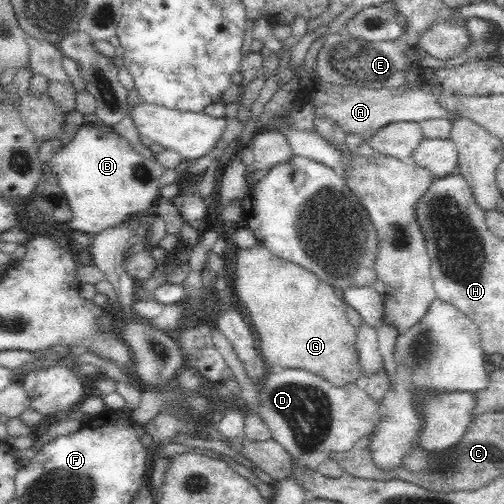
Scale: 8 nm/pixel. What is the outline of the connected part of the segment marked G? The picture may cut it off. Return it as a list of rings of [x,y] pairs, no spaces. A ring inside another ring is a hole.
[[[260,242],[252,248],[242,248],[236,252],[234,293],[238,296],[240,310],[252,320],[260,337],[260,354],[268,366],[278,368],[298,368],[326,378],[334,386],[346,386],[363,376],[360,355],[356,350],[357,329],[346,317],[347,304],[338,290],[324,283],[312,271],[296,263],[274,256]]]

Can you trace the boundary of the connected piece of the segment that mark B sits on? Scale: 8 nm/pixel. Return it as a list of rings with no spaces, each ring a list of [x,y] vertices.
[[[84,124],[68,144],[62,144],[61,148],[52,154],[44,167],[58,175],[59,186],[72,209],[73,216],[67,222],[68,226],[72,230],[88,234],[91,238],[106,228],[134,220],[136,216],[144,214],[146,210],[152,210],[160,198],[159,179],[166,172],[166,167],[154,156],[146,158],[140,155],[117,132],[104,134],[102,131],[92,129]]]

